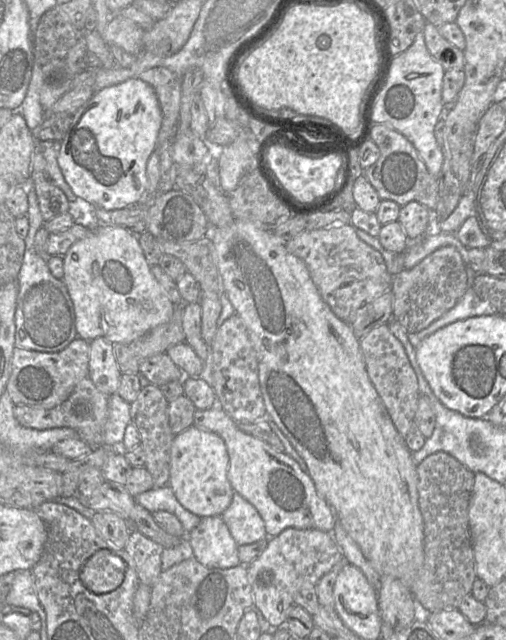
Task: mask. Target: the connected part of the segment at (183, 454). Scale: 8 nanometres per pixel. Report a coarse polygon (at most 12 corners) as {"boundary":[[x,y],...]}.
{"boundary":[[190,426],[172,443],[167,485],[201,518],[235,494],[220,436]]}

